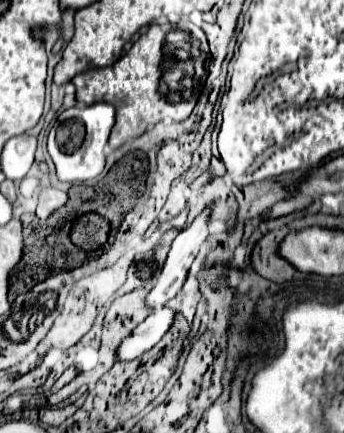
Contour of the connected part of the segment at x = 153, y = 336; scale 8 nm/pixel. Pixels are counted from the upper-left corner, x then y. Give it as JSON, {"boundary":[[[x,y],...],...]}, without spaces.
{"boundary":[[[168,307],[152,313],[126,339],[122,339],[122,343],[116,349],[116,363],[138,359],[142,353],[146,353],[160,341],[164,331],[168,331],[168,327],[172,325],[172,321],[174,311]]]}

